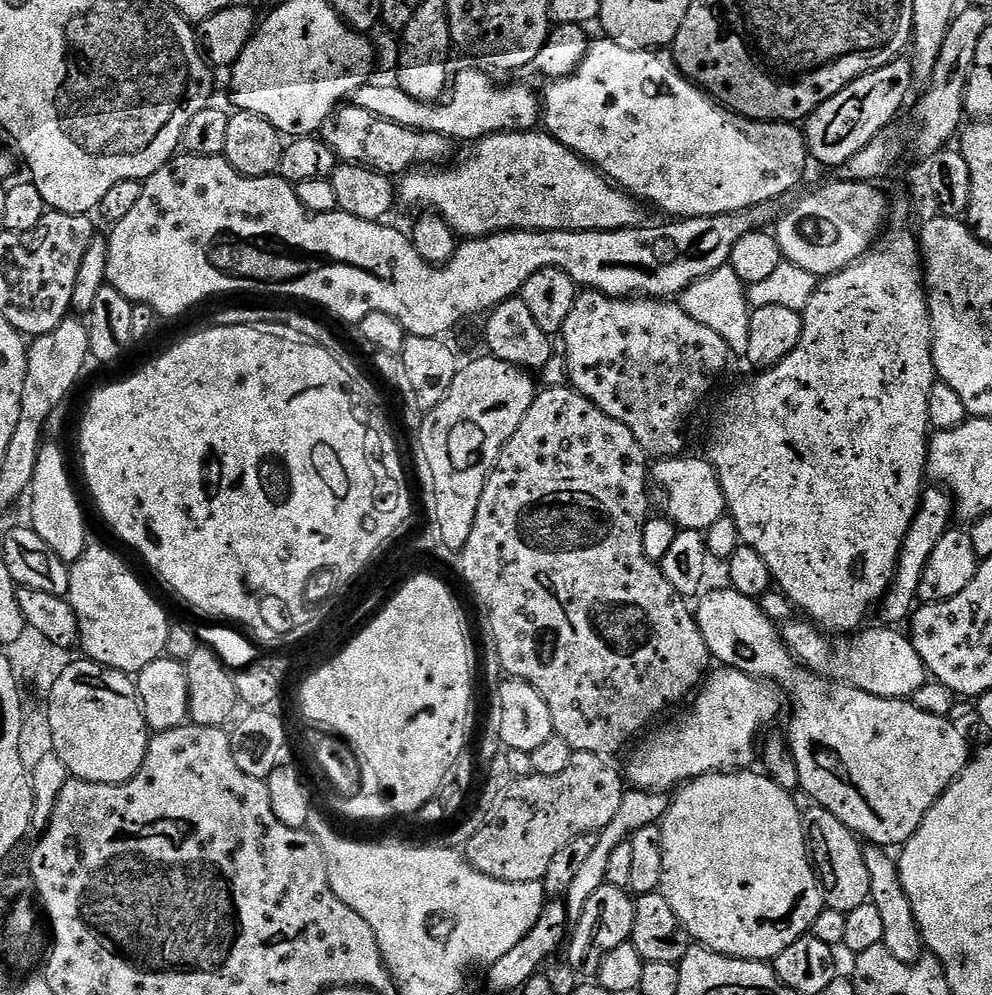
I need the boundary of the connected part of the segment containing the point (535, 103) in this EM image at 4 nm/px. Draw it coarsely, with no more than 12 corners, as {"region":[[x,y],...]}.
{"region":[[476,68],[455,73],[448,104],[366,82],[351,103],[386,122],[475,142],[531,132],[542,100]]}

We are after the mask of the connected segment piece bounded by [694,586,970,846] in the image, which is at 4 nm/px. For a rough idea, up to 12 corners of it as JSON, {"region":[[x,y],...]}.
{"region":[[705,591],[717,665],[792,703],[813,805],[903,846],[968,765],[911,699],[826,682],[753,597]]}

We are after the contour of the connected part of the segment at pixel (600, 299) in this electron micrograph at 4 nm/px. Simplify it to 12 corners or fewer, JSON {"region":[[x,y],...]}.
{"region":[[581,291],[571,387],[652,458],[730,361],[664,298]]}

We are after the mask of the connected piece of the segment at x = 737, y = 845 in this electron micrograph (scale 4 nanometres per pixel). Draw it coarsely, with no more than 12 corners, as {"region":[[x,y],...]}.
{"region":[[711,772],[659,821],[697,945],[772,962],[826,905],[802,810]]}

